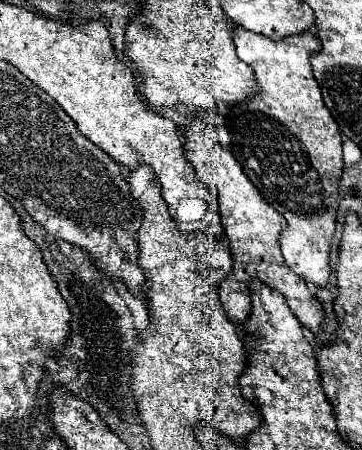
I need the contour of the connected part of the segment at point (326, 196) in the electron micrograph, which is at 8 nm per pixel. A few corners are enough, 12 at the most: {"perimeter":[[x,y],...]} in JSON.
{"perimeter":[[233,27],[259,93],[231,153],[287,225],[285,263],[325,285],[341,133],[317,35]]}

